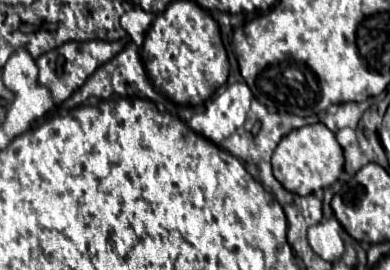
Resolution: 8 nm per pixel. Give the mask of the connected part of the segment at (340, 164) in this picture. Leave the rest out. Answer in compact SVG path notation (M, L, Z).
M312 124L300 130L292 130L288 136L280 140L280 144L272 154L272 168L276 180L286 190L298 196L306 196L320 188L328 188L338 180L344 168L344 154L334 132L330 132L324 124Z

